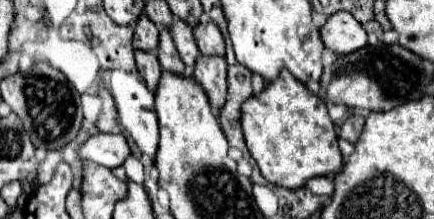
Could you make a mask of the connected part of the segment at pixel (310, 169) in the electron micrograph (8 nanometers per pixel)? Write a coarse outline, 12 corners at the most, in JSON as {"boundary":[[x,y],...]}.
{"boundary":[[282,69],[244,103],[262,177],[296,191],[344,165],[326,103]]}

